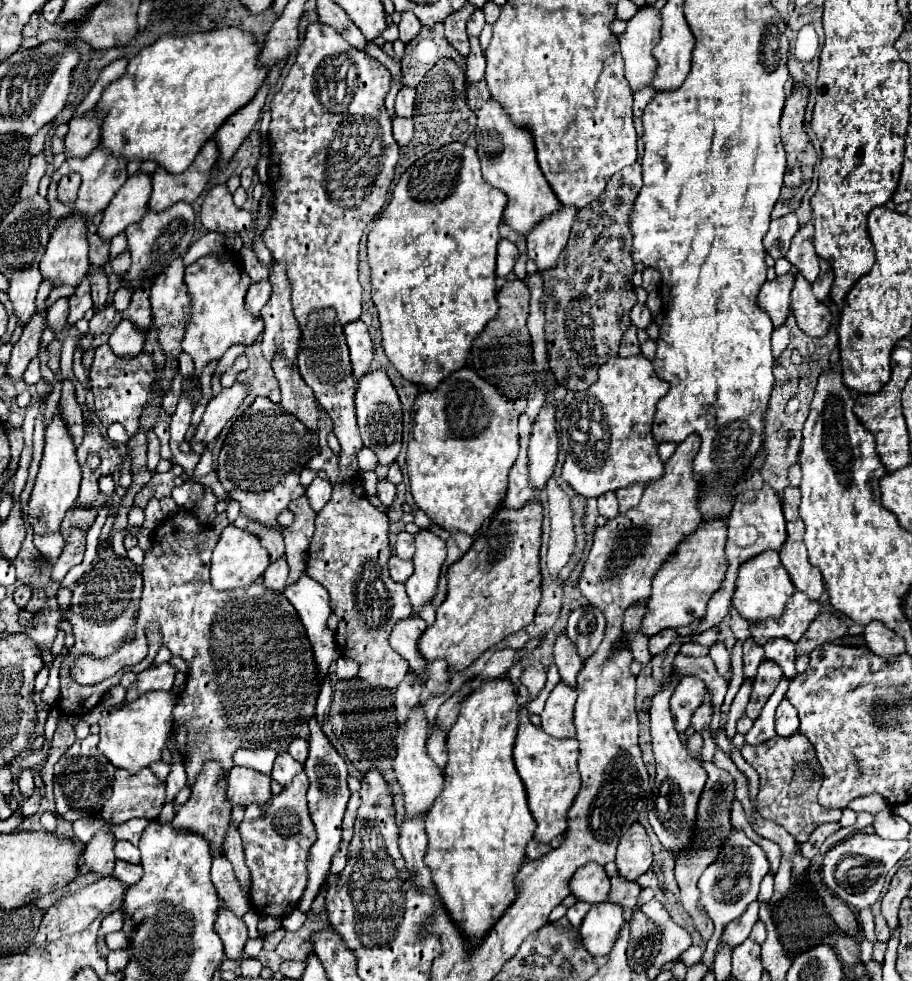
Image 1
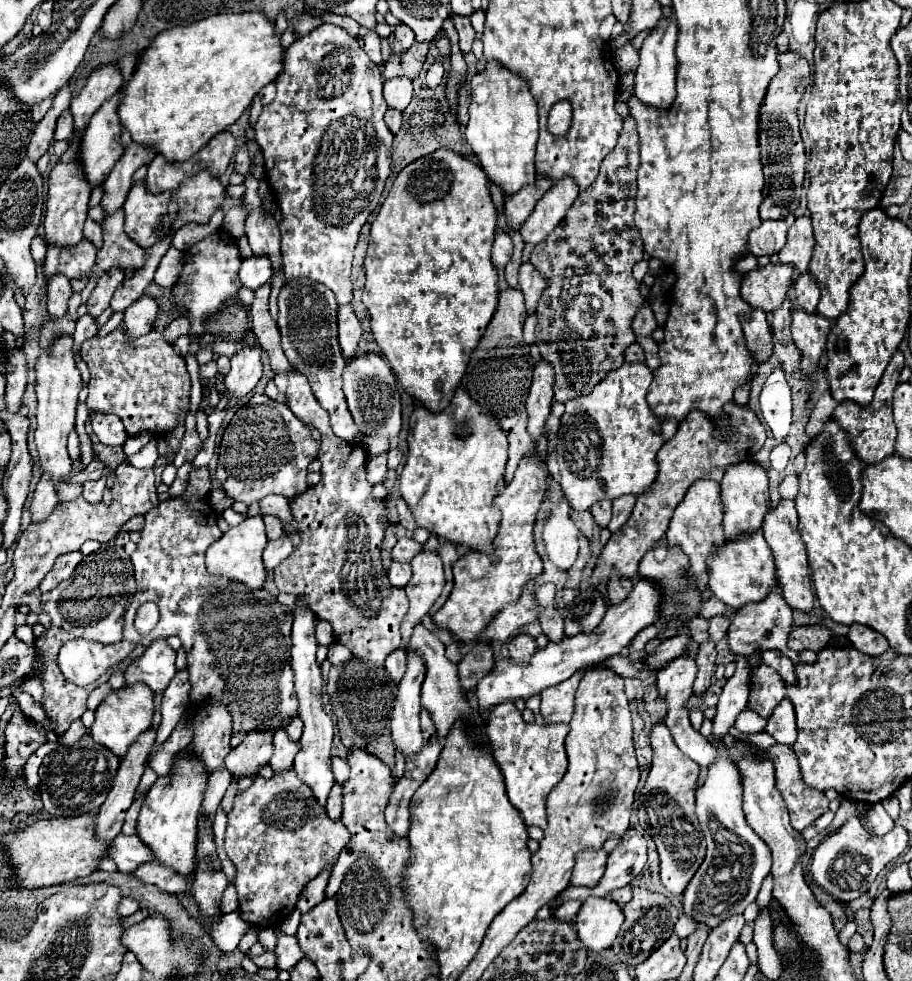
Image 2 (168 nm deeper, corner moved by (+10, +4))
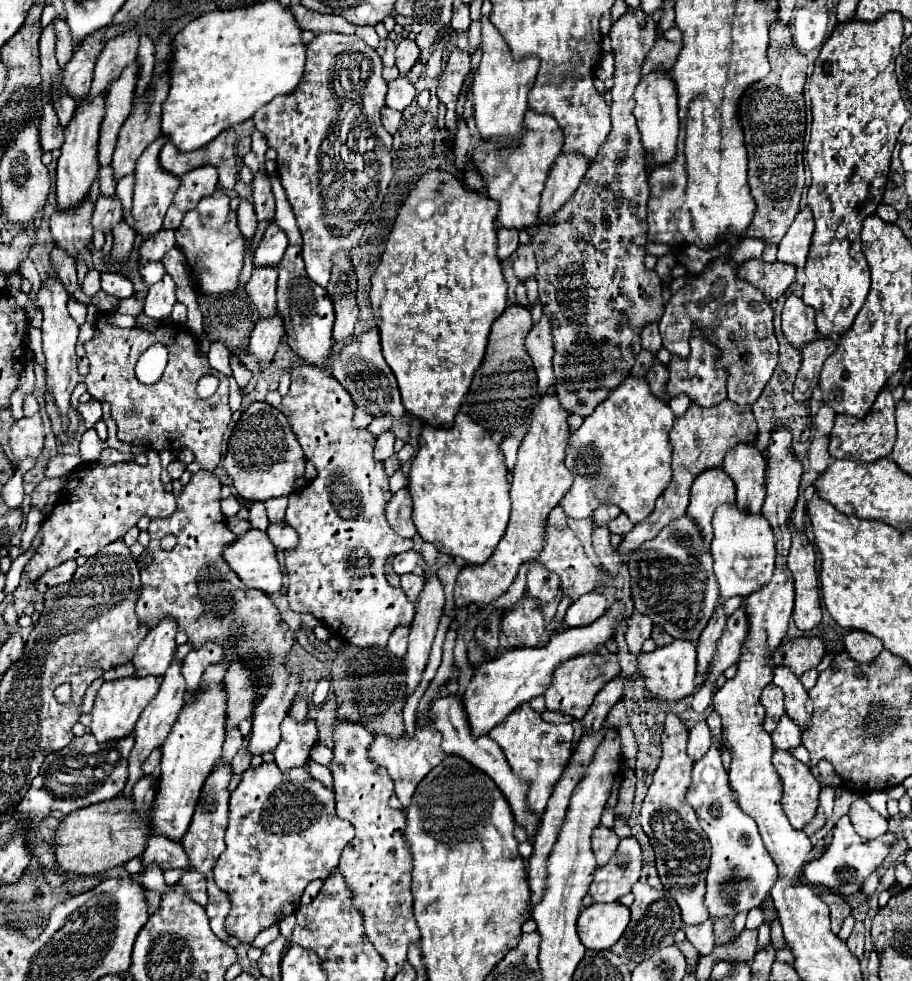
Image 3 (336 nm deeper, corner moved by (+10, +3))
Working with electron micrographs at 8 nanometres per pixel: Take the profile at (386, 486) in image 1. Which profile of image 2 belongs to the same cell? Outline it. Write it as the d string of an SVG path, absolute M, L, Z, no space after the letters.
M382 452L380 456L374 456L374 458L368 458L368 464L366 464L366 478L370 480L372 486L376 484L382 484L384 478L386 478L386 452Z

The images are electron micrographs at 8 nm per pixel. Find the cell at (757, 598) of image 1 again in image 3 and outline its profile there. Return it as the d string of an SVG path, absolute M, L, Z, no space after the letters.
M722 505L716 509L714 519L714 539L712 539L712 557L714 557L714 575L720 585L722 599L742 595L748 597L752 591L764 587L774 573L776 541L770 529L770 523L762 513L742 513L736 505Z

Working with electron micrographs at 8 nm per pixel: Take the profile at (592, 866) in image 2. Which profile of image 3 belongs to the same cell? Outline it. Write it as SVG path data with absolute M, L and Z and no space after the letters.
M598 825L592 833L592 849L594 849L594 855L596 855L596 863L598 865L604 865L610 855L616 851L618 847L618 835L610 829L610 827L604 827L604 825Z

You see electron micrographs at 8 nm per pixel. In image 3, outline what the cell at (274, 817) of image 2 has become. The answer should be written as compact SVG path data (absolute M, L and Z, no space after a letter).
M262 763L258 767L250 767L244 771L244 777L242 777L242 783L232 791L232 797L230 797L230 821L228 821L228 829L226 829L226 851L222 853L222 857L218 857L216 865L214 865L214 881L218 885L218 889L222 889L224 893L228 893L230 897L230 903L232 903L232 909L224 921L224 927L228 931L228 935L234 935L240 939L240 943L252 943L254 937L274 925L274 923L280 923L284 917L288 917L290 913L294 913L298 907L300 907L300 897L306 889L306 885L314 879L326 879L336 867L338 867L338 859L340 859L340 853L342 849L346 847L346 843L354 837L354 827L348 823L348 821L342 821L338 819L336 815L336 809L334 809L334 795L332 795L332 789L324 787L320 781L312 779L308 775L308 771L304 767L298 767L298 769L290 769L286 773L282 773L274 763Z

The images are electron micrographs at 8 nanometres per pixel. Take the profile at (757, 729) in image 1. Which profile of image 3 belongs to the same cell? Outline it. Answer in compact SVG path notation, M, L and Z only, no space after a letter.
M674 639L670 645L658 647L652 653L638 653L636 669L644 679L644 687L652 699L658 701L680 701L688 697L696 687L696 647L690 641Z

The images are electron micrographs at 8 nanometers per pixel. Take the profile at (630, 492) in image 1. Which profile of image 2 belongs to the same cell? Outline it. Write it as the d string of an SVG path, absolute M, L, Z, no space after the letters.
M620 496L618 500L612 500L612 520L608 524L610 532L616 532L622 524L626 524L634 502L636 502L634 496Z

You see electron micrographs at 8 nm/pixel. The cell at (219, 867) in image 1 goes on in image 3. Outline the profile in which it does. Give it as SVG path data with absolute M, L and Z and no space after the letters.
M236 727L236 729L230 729L230 731L226 733L226 741L224 741L222 759L230 761L230 759L236 755L236 751L240 749L240 745L242 745L242 733L240 733L240 729L238 729L238 727Z

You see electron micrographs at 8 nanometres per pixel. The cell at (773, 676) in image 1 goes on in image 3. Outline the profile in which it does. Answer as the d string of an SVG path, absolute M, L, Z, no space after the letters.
M770 683L762 691L762 705L766 707L766 719L764 719L764 731L772 733L774 727L778 725L780 717L784 715L784 697L782 689L778 689L774 683Z

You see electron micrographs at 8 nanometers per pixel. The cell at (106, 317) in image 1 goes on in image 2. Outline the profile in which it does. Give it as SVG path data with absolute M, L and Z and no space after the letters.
M120 268L108 270L108 272L98 280L94 292L90 294L90 298L88 298L88 302L86 302L86 308L88 308L88 314L90 314L90 316L96 318L96 316L100 316L100 314L108 308L108 304L110 304L110 300L112 300L112 294L114 294L114 290L122 284L122 280L124 280L124 272L122 272Z

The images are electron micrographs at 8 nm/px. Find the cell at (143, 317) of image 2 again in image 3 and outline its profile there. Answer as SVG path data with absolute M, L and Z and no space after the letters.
M166 273L164 279L160 279L156 285L150 287L144 299L144 315L148 315L154 321L160 321L164 317L170 317L174 303L176 303L176 283Z

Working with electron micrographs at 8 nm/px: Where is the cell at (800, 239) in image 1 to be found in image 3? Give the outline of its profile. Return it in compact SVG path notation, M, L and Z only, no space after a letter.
M806 207L796 215L788 233L780 241L778 261L790 263L790 265L796 265L796 267L802 269L806 265L812 231L814 231L814 219L812 219L812 211Z

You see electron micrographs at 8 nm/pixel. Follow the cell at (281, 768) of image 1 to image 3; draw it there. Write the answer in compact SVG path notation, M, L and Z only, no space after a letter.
M290 715L282 721L282 741L274 749L274 763L280 771L304 767L310 749L318 741L318 727L312 717L296 721Z

